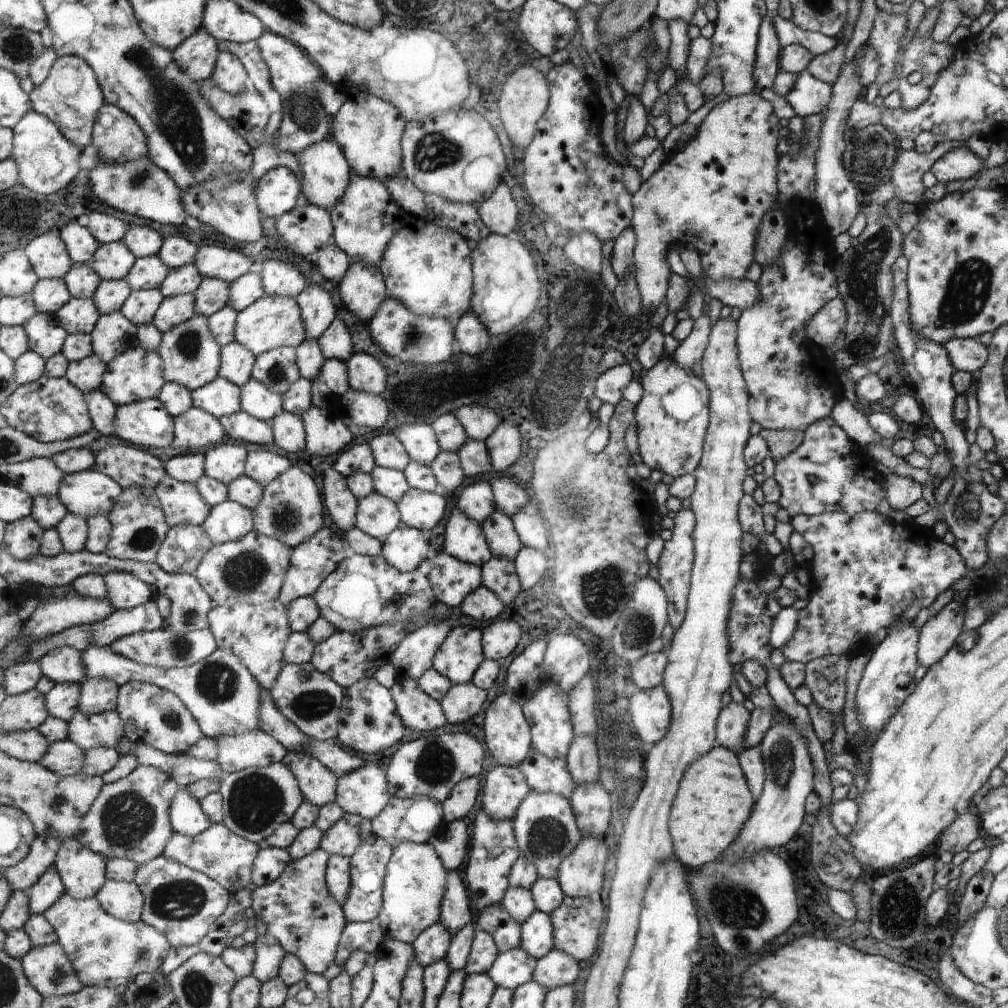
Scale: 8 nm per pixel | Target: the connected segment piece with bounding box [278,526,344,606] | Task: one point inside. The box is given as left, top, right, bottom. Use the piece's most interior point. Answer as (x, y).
(314, 560)

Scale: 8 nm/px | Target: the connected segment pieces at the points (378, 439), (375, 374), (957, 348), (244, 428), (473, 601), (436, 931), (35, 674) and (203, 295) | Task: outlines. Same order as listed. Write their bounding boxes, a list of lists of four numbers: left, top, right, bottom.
[[369,432,412,472],[346,352,386,396],[943,338,988,372],[221,410,273,444],[459,586,504,622],[412,920,451,968],[6,660,43,695],[195,278,233,318]]

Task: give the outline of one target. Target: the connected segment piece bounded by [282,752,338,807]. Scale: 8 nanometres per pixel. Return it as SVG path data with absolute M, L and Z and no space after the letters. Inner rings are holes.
M289 752L282 763L297 777L305 801L321 807L336 800L338 777L317 758L303 752Z

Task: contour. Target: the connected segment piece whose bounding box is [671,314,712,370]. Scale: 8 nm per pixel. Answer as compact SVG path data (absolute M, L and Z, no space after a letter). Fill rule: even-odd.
M702 314L694 321L692 332L688 334L688 338L683 340L677 349L673 352L671 358L685 369L691 370L691 367L700 363L704 350L709 341L709 334L712 325L710 323L710 316Z

